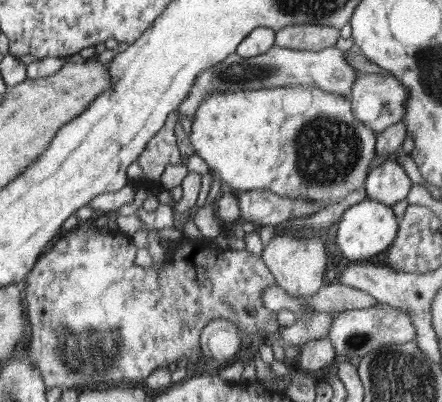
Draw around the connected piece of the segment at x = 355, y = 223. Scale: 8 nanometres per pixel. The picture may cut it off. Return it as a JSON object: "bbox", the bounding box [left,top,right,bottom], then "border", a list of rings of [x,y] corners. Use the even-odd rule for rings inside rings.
{"bbox":[336,199,399,262],"border":[[[365,199],[350,207],[341,215],[336,231],[336,245],[346,259],[353,262],[366,262],[370,257],[386,251],[394,243],[399,224],[390,206]]]}

